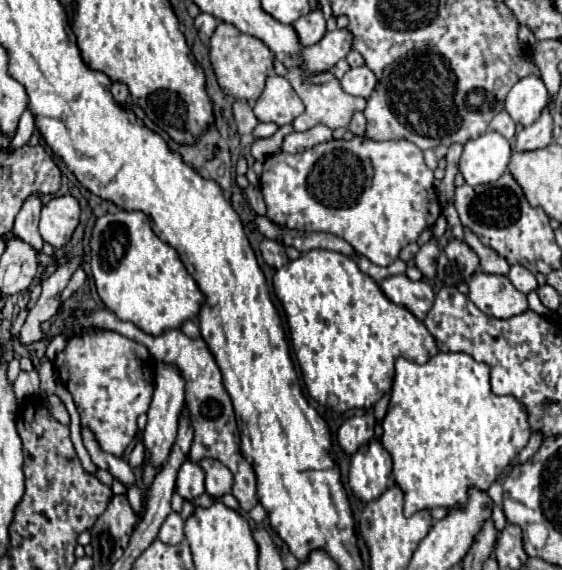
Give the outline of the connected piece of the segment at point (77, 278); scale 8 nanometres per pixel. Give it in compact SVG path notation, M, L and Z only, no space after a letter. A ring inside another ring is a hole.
M78 269L78 271L72 275L67 287L60 295L60 309L63 308L63 303L74 294L74 291L78 291L78 289L84 285L84 281L86 281L86 275L84 275L82 269Z

